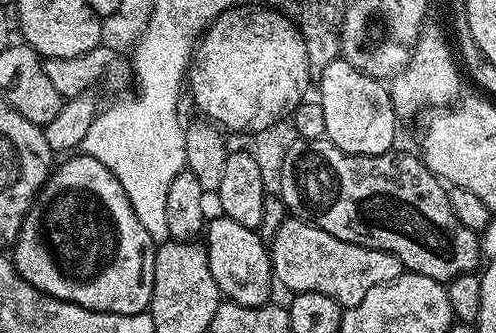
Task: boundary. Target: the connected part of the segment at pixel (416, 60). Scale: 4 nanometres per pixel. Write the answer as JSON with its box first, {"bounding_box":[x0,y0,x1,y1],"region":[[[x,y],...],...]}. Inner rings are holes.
{"bounding_box":[388,25,463,116],"region":[[[427,25],[418,35],[418,43],[410,53],[406,67],[389,79],[388,89],[395,114],[405,116],[405,114],[414,114],[417,110],[449,107],[459,101],[460,95],[463,93],[463,91],[461,92],[461,77],[463,78],[463,75],[460,73],[460,66],[456,61],[456,54],[451,43],[449,46],[442,39],[442,34],[436,27]]]}

